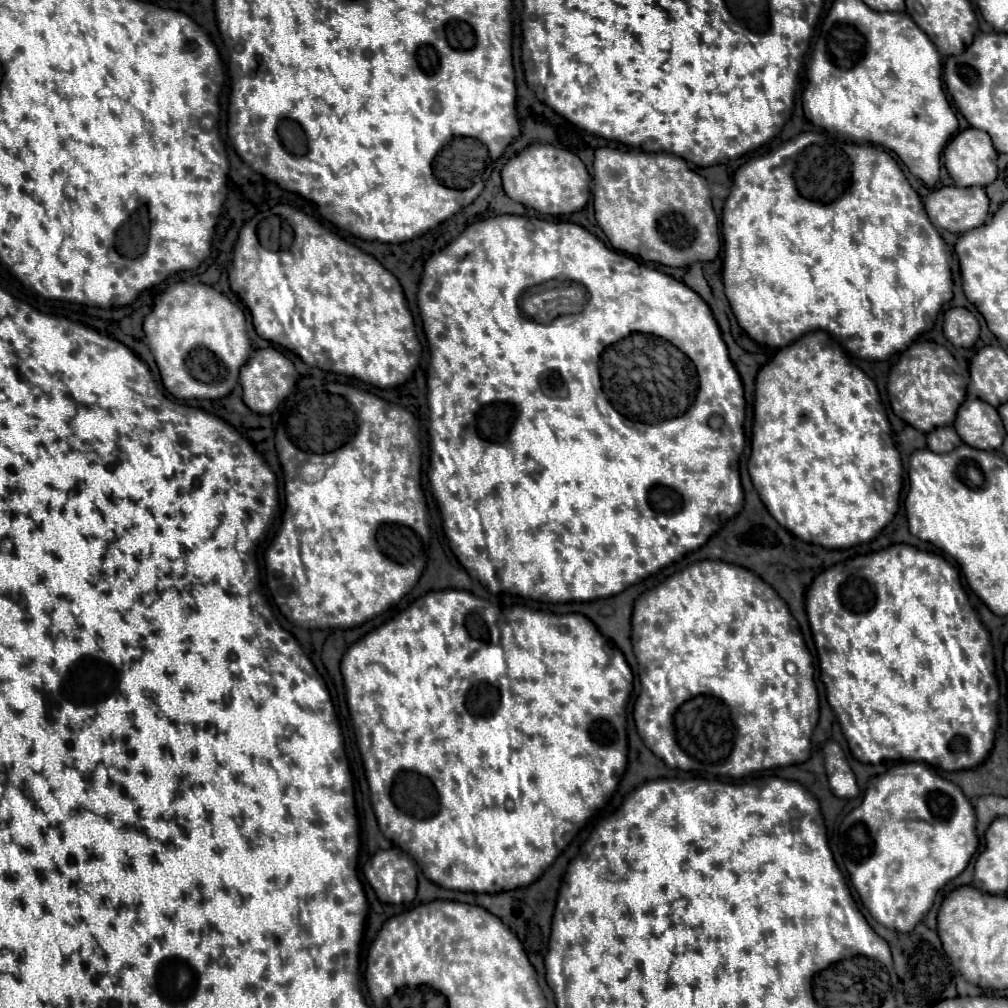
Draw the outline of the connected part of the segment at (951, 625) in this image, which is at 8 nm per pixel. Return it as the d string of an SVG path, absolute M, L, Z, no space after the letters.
M892 545L884 551L856 557L846 563L848 569L834 565L820 573L806 595L806 613L812 627L814 643L818 649L820 659L820 679L826 685L826 697L830 707L834 709L844 737L850 745L852 755L866 765L876 765L882 761L916 761L926 763L936 769L944 771L960 771L960 769L974 769L982 764L993 749L995 732L998 726L998 685L994 679L994 655L988 631L980 623L976 611L972 609L966 591L962 589L958 571L940 555L918 551L912 545Z

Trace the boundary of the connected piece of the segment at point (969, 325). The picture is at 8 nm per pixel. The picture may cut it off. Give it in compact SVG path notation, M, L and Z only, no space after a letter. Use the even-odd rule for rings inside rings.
M952 307L944 315L944 335L954 347L972 347L980 335L978 319L964 307Z

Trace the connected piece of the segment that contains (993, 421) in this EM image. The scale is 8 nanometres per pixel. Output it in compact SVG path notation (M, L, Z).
M966 399L960 405L954 429L966 445L982 451L1000 449L1006 437L998 411L980 399Z

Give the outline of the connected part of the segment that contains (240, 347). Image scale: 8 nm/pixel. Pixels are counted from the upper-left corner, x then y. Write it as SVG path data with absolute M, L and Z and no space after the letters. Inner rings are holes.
M178 281L170 285L156 301L150 315L144 319L144 333L148 339L148 347L154 355L154 361L160 369L160 377L164 387L178 399L220 399L226 397L236 381L240 367L248 361L250 339L246 335L246 319L244 311L234 305L226 295L218 293L210 285L192 285L186 281Z

